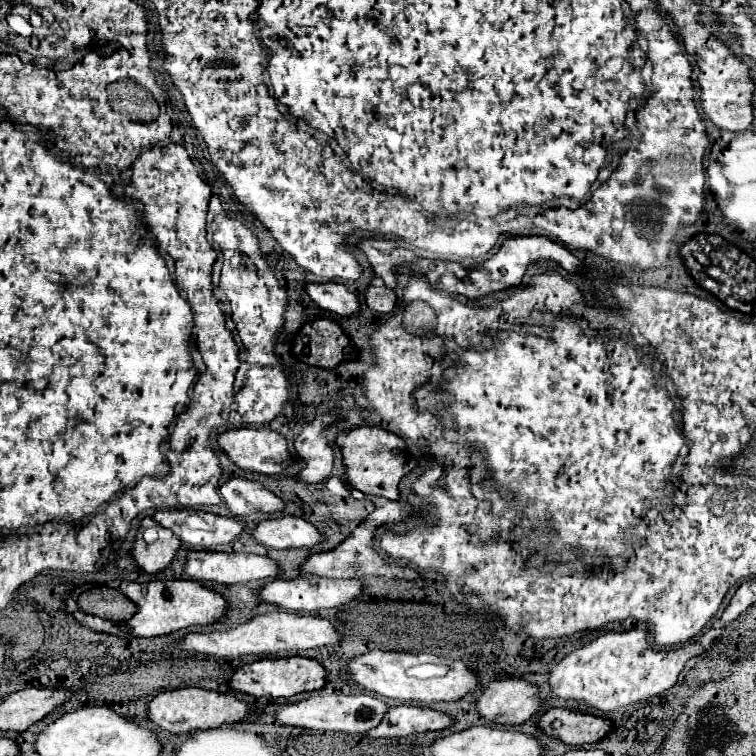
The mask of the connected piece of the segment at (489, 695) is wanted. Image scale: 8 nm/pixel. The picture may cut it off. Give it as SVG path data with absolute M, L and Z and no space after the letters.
M495 680L483 688L475 708L491 724L523 724L539 712L537 688L523 680Z

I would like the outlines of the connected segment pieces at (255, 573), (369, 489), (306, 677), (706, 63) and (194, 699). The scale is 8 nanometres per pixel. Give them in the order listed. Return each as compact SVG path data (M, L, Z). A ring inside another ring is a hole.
M187 550L185 570L195 580L221 584L275 578L279 572L275 560L271 560L269 556L217 550Z
M359 426L351 430L341 430L335 436L337 446L341 448L343 454L343 464L347 468L347 478L349 484L355 490L361 490L363 494L373 494L373 496L383 496L387 500L397 500L399 490L397 484L405 474L405 442L397 434L383 430L379 426ZM393 450L399 450L399 456L393 456Z
M287 656L287 658L261 658L251 664L241 664L231 672L229 688L233 692L243 692L251 696L267 696L267 698L291 698L299 692L317 690L325 684L325 668L317 660Z
M713 36L715 52L711 50L711 42L707 40L701 50L695 52L695 62L699 66L699 88L701 88L701 108L703 114L721 130L741 132L747 130L753 114L751 114L751 96L753 96L753 82L749 78L747 66L733 56L733 52Z
M177 688L157 694L147 704L147 716L149 720L159 726L161 730L167 730L171 734L183 734L191 730L205 730L205 728L217 728L221 724L233 724L243 718L247 718L249 706L239 702L233 694L219 694L203 688Z

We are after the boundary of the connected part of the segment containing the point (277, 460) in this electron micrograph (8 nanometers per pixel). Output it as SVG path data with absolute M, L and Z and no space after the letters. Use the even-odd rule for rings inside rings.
M237 428L237 430L227 430L219 434L217 438L219 448L229 456L233 464L237 464L243 470L251 470L257 474L279 474L283 470L283 462L289 462L289 450L287 442L281 434L269 430L269 428Z

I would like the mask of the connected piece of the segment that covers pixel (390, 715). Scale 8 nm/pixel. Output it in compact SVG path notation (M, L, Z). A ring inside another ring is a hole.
M393 706L385 712L385 718L379 722L377 728L369 730L367 736L371 738L399 738L409 736L415 732L427 732L427 730L443 730L451 726L451 718L433 712L429 708L417 708L417 706Z

